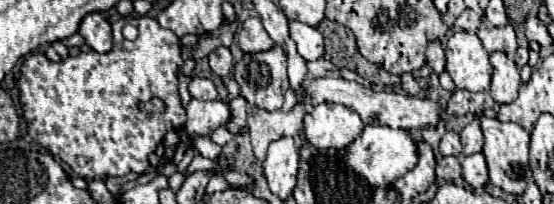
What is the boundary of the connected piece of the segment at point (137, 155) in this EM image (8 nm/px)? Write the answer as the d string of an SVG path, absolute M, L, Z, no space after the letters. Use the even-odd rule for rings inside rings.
M128 16L116 20L112 24L112 38L114 38L112 50L106 54L90 50L86 54L68 56L66 60L60 62L52 62L44 54L32 54L24 60L20 68L18 90L30 138L36 144L48 148L62 162L66 162L76 176L88 180L106 176L124 176L128 172L144 174L150 168L148 154L156 150L164 134L170 130L180 130L186 122L186 112L178 96L178 68L184 62L180 38L172 34L172 30L160 28L160 24L150 16L140 18ZM126 24L138 28L136 40L126 40L122 36L122 28ZM154 96L166 104L164 112L152 114L138 108L140 102L148 102ZM78 156L84 156L84 164L78 164Z

